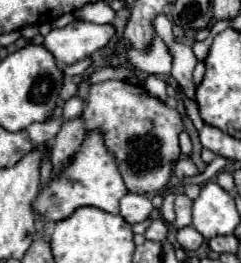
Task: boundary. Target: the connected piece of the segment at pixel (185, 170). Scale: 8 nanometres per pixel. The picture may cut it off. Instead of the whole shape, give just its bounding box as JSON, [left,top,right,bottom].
[174,157,198,179]

